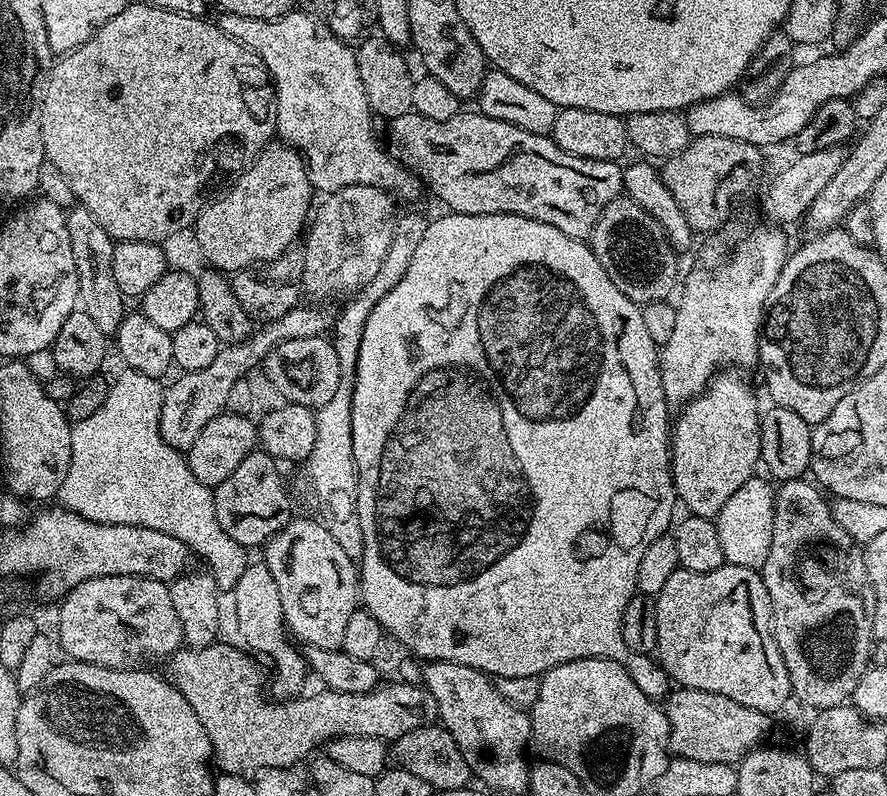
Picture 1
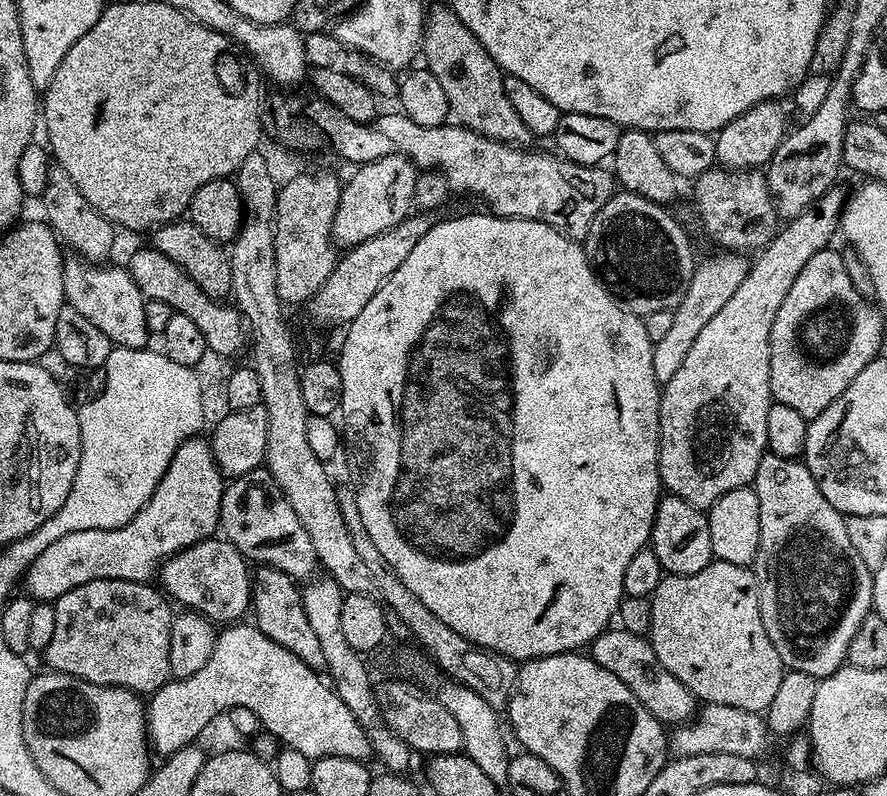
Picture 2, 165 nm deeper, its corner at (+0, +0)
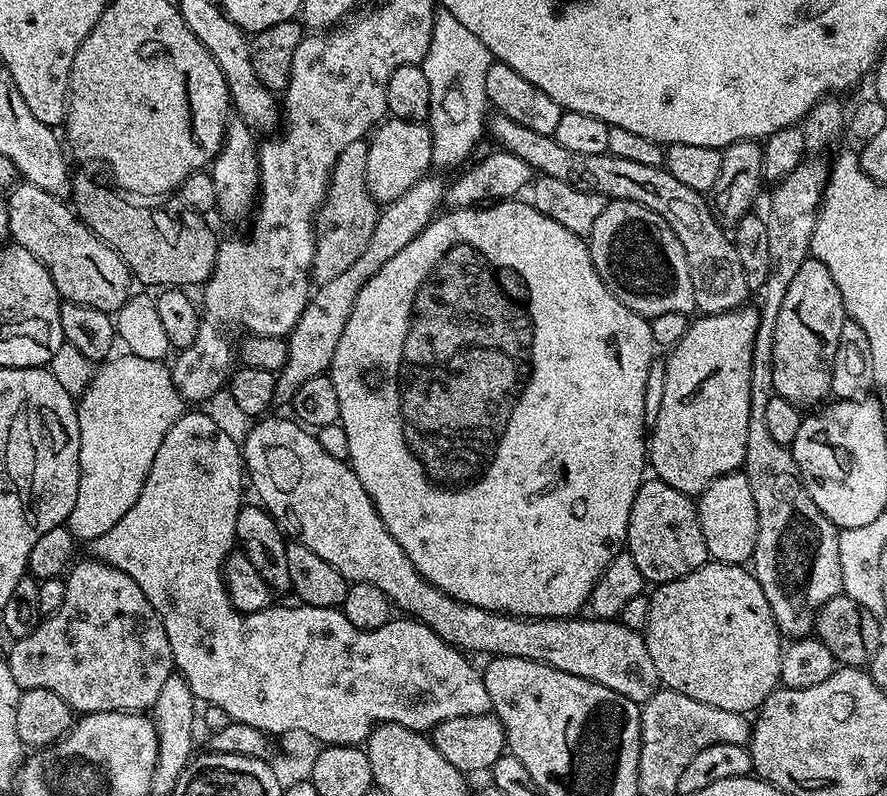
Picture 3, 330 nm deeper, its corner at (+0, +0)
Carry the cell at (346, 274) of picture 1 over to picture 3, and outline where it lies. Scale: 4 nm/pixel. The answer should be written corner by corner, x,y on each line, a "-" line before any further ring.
388,118
371,133
366,154
366,186
381,205
402,198
432,168
432,132
419,120

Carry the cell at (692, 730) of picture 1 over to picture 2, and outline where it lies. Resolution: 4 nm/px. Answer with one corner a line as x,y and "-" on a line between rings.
619,626
609,627
592,643
590,655
598,666
606,666
606,670
618,674
618,678
630,686
634,698
638,698
638,702
642,702
642,706
646,706
646,710
650,710
650,714
654,714
661,724
681,725
691,720
697,711
698,701
692,691
682,686
682,682
678,682
678,678
674,678
674,674
670,674
662,662
658,662
651,643
644,636
627,632

